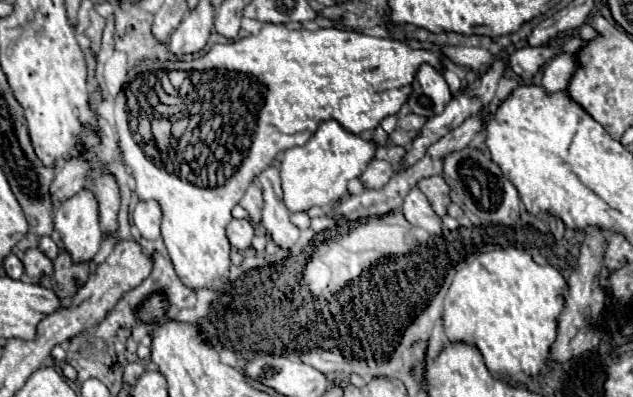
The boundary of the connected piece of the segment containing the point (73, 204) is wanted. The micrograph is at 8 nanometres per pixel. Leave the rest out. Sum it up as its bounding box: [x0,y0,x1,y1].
[54,188,102,262]

